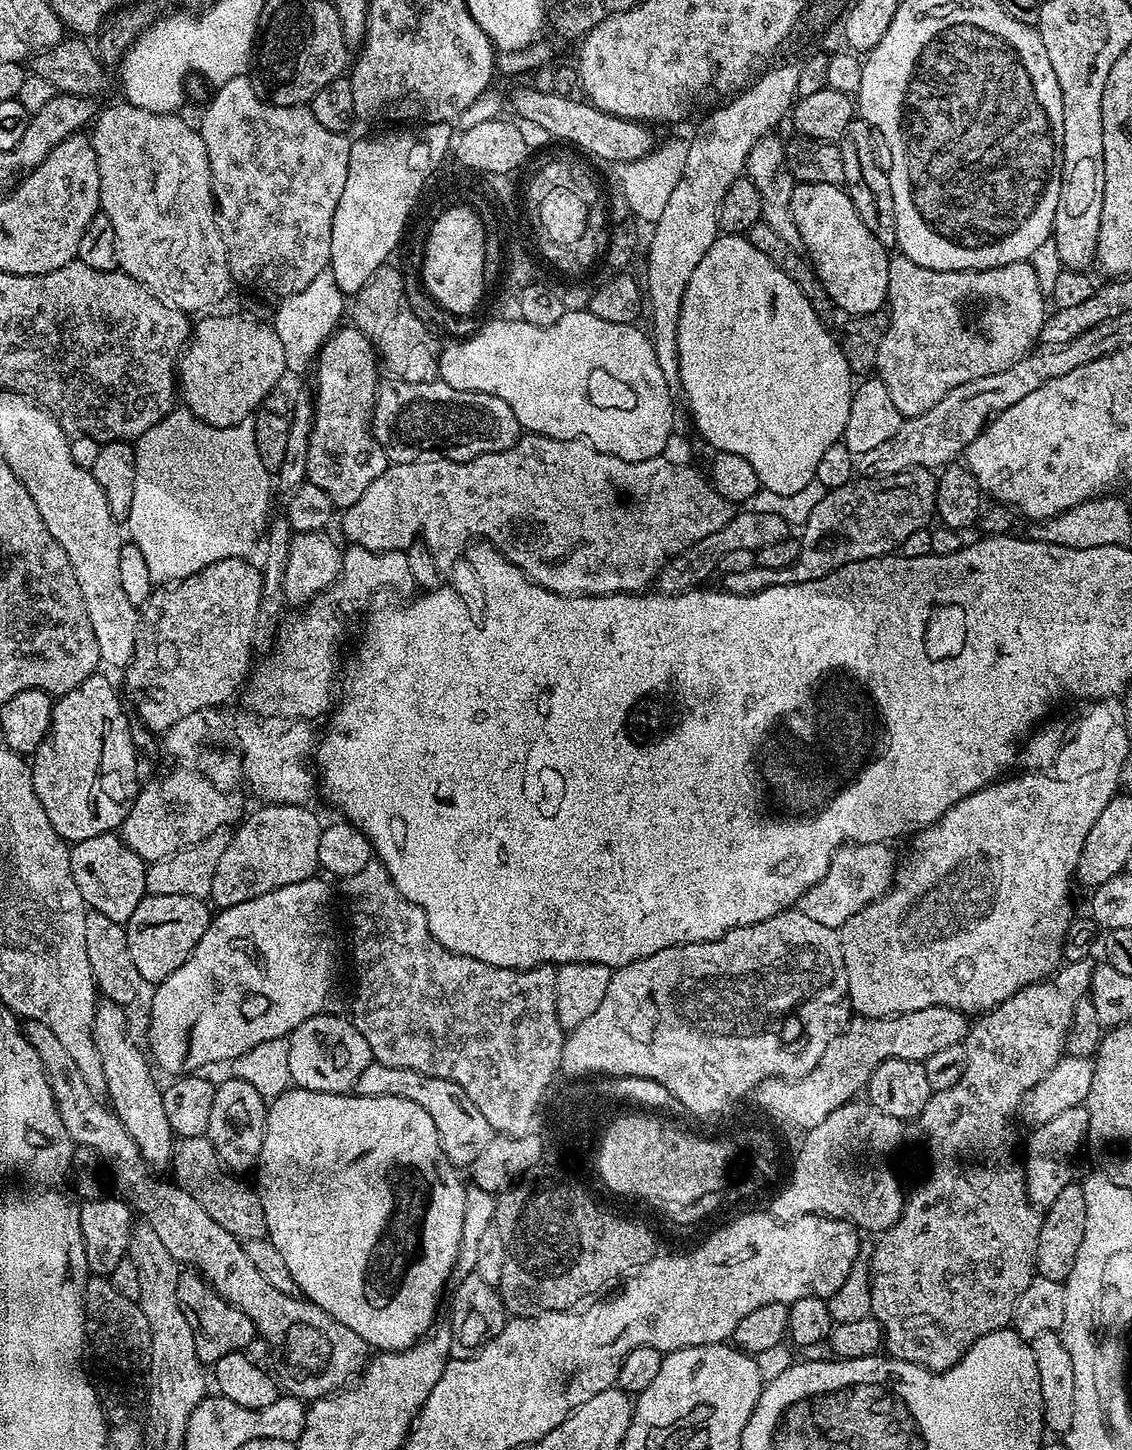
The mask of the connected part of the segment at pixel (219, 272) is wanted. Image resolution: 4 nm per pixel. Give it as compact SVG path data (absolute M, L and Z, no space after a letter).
M127 102L119 103L105 112L103 109L90 128L100 171L100 206L102 214L114 225L119 271L133 276L181 312L195 314L215 309L212 307L222 303L234 288L234 281L216 221L206 142L202 142L193 125L191 128L183 120L183 115L151 112Z

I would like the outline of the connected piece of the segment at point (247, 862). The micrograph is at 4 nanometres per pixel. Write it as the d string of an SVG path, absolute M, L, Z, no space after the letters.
M275 802L263 806L265 808L257 812L249 811L239 821L238 827L231 833L226 854L222 854L218 862L218 870L214 870L210 900L213 905L216 903L217 909L250 902L250 898L262 898L262 894L270 894L270 890L310 880L317 875L322 823L311 812L311 807Z

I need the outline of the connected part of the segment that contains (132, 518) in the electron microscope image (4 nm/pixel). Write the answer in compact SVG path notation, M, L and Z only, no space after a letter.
M180 406L169 414L167 421L163 424L155 424L154 426L150 426L150 430L146 430L146 434L142 434L134 441L134 447L136 450L136 477L134 478L134 502L130 502L130 510L128 511L128 515L126 517L126 523L128 523L128 528L126 524L126 532L130 537L131 543L134 543L138 546L138 550L142 550L142 558L146 558L146 567L150 569L150 578L152 579L153 585L156 586L167 586L170 584L176 583L178 580L185 580L186 578L190 578L194 574L198 574L202 571L206 566L210 566L214 562L222 562L226 558L248 558L251 557L252 547L255 546L256 543L261 543L262 537L266 532L266 525L269 523L270 515L268 516L268 507L272 504L272 484L274 488L274 480L270 477L270 469L266 466L262 466L262 458L258 458L258 446L254 442L254 419L249 418L243 420L241 424L235 424L234 426L230 426L229 428L213 428L211 424L204 423L203 420L199 420L197 416L192 415L191 412L188 411L187 407Z

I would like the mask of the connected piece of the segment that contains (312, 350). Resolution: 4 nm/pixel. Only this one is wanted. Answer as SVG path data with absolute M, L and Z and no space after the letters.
M331 270L318 274L306 290L298 290L298 294L290 294L279 301L280 309L276 312L274 327L282 342L282 354L286 354L286 369L289 373L304 372L317 363L320 349L332 333L341 327L346 316L346 295L335 281Z

